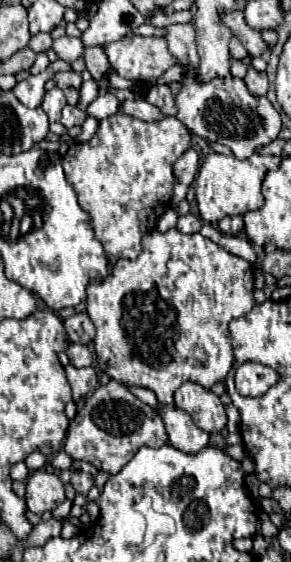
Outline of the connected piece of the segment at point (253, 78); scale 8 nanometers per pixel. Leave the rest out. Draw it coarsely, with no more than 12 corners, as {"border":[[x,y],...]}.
{"border":[[249,67],[245,85],[255,97],[267,95],[267,73]]}

